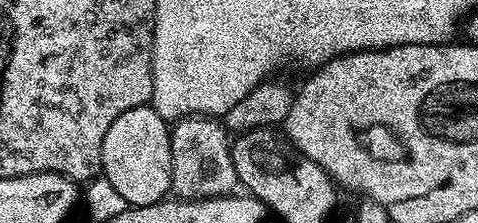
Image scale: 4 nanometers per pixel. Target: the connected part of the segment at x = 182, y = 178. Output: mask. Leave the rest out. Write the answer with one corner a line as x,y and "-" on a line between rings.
184,117
170,130
171,185
170,190
180,200
230,196
239,185
228,130
216,118

